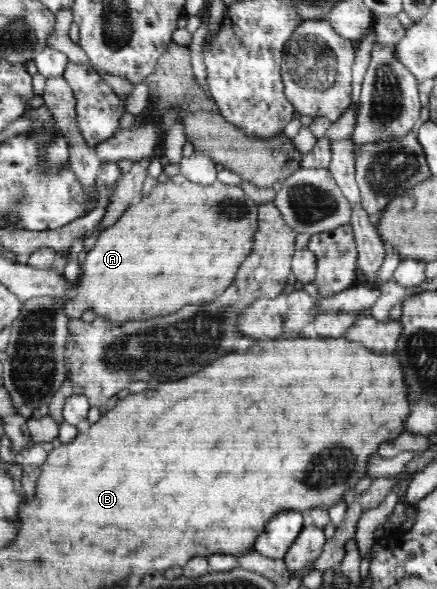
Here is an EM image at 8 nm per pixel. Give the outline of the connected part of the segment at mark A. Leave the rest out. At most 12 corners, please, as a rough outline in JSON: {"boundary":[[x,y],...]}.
{"boundary":[[182,173],[87,252],[68,318],[211,303],[252,249],[240,185]]}

